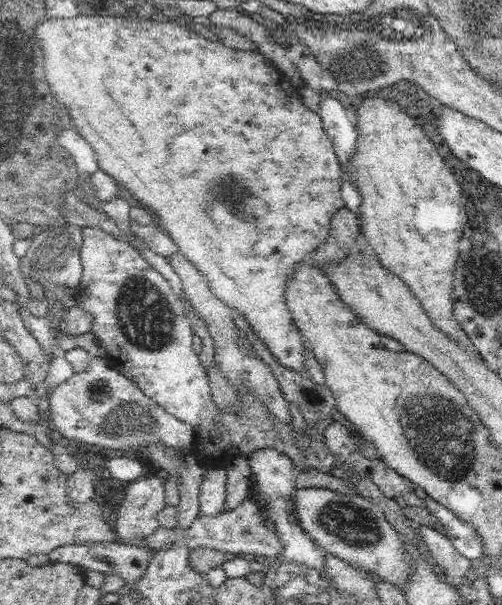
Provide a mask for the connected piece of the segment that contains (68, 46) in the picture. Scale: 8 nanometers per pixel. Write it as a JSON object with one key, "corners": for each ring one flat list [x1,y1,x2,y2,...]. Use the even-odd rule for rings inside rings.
{"corners":[[79,16,73,17,73,19,71,19,71,17,58,19,47,18,46,20,40,18,34,25,34,32,36,38,39,39,39,45,42,49,45,68,44,74,46,75,50,91,56,96,57,101,68,109,69,114,71,114,73,129,77,131,77,133,81,134,81,137,85,138,87,143,89,143,93,148,93,151,95,151,99,169,109,174,118,184,121,183,120,187,134,201,134,203,138,205,145,205,147,208,151,208,153,210,153,214,157,217,156,223,165,232,169,233,174,243,178,246,181,254,193,263,193,267,195,267,195,269,207,276,212,293,216,297,219,297,221,302,229,305,234,310,243,313,243,316,247,319,246,323,266,344,266,348,271,351,271,354,278,360,280,366,295,370,300,374,305,374,305,352,307,347,305,347,303,337,294,324,289,309,286,307,285,285,287,285,287,281,291,279,291,275,296,275,296,267,307,253,315,251,316,247,326,240,330,230,331,220,335,213,339,211,339,208,344,206,343,198,341,198,341,181,343,181,341,164,339,164,339,159,337,159,337,154,335,154,335,148,333,148,331,139,327,137,327,133,325,133,325,131,323,131,323,127,321,127,322,119,319,119,320,115,317,115,317,112,314,112,303,105,300,90,297,89,291,81,289,81,285,72,279,70,277,66,275,66,275,64,273,64,273,62,266,58,261,52,249,50,237,51,230,47,225,47,225,45,221,45,221,42,219,41,215,41,215,43,213,43,213,41,207,41,206,37,203,37,196,29,191,29,189,25,187,27,183,27,181,23,173,23,173,21,166,21,165,19,157,22,149,16,145,16,143,18,143,27,87,27,87,25,85,25,85,16],[189,47,199,47,199,53,203,53,203,57,199,57,199,59,203,59,203,63,189,63]]}

